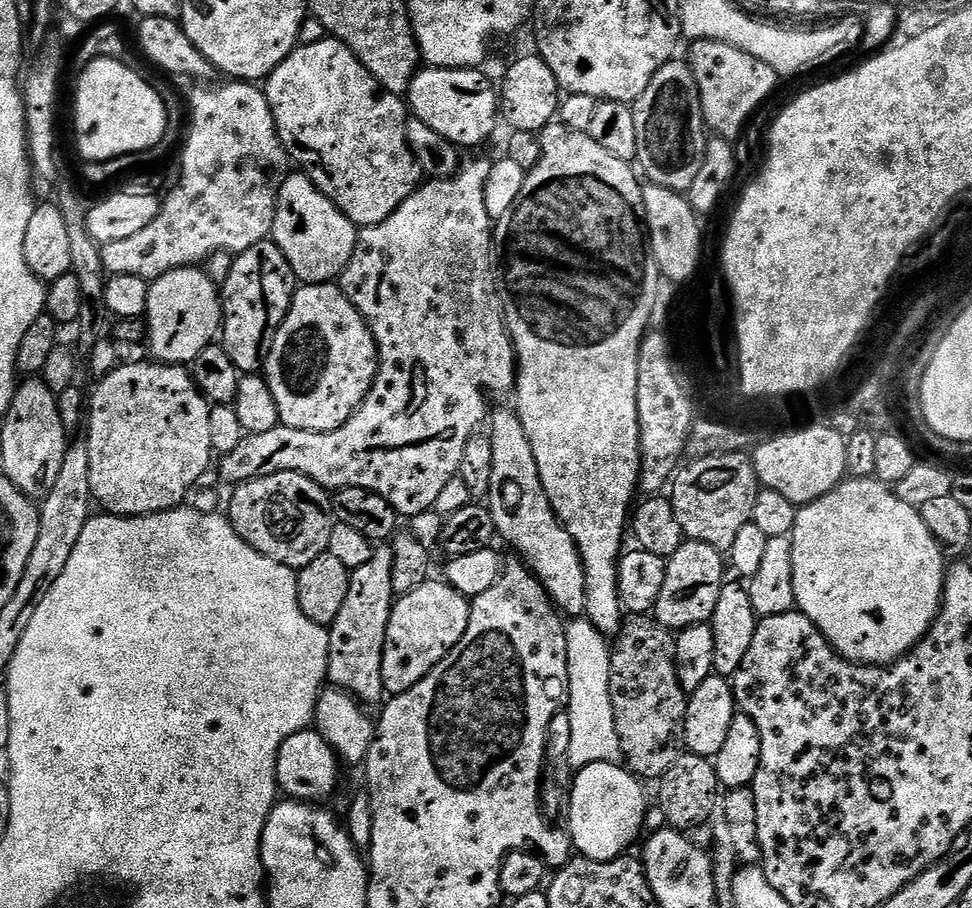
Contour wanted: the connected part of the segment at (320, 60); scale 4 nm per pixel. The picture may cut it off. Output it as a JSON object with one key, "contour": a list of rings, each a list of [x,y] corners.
{"contour":[[[326,38],[322,42],[300,44],[270,73],[262,87],[289,157],[301,164],[297,165],[304,175],[311,178],[314,186],[318,186],[352,224],[369,228],[390,218],[420,187],[420,164],[410,150],[406,134],[410,112],[405,101],[397,93],[387,92],[342,41]]]}

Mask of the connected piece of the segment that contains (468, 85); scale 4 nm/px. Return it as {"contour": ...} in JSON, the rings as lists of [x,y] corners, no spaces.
{"contour":[[[429,68],[417,71],[406,93],[411,115],[438,130],[442,138],[461,149],[476,148],[492,136],[498,124],[498,88],[476,68]]]}

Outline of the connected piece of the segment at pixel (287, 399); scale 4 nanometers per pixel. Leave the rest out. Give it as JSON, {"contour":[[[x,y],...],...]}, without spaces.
{"contour":[[[329,282],[326,284],[306,284],[297,287],[296,294],[292,298],[290,310],[274,338],[272,349],[268,355],[268,361],[264,363],[262,372],[270,386],[270,394],[274,394],[274,402],[278,402],[278,414],[280,415],[280,422],[283,427],[293,428],[294,430],[310,430],[311,432],[329,432],[330,430],[338,430],[338,426],[345,424],[356,412],[356,407],[368,396],[368,392],[376,380],[377,367],[378,353],[376,351],[376,340],[373,338],[368,324],[364,321],[360,311],[352,305],[350,298],[344,292],[344,289],[340,287],[339,283]]]}

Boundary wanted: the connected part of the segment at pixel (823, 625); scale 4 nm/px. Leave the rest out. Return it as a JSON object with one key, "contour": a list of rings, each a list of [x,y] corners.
{"contour":[[[848,478],[837,488],[830,490],[822,498],[803,505],[797,511],[796,525],[791,534],[792,561],[794,562],[794,594],[796,595],[796,608],[809,616],[816,629],[828,640],[829,644],[846,660],[854,664],[871,664],[873,666],[887,666],[900,657],[905,656],[918,641],[926,635],[928,627],[936,621],[940,613],[940,599],[944,596],[944,573],[946,571],[946,557],[940,544],[934,539],[926,524],[920,517],[920,509],[902,502],[900,495],[889,485],[875,478]]]}

